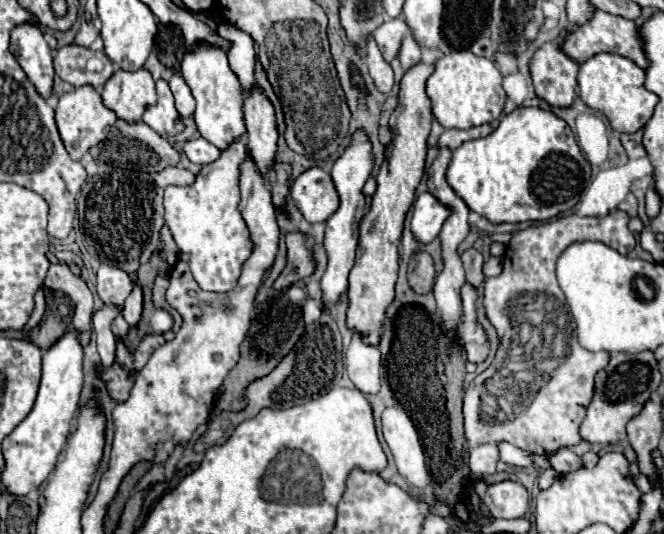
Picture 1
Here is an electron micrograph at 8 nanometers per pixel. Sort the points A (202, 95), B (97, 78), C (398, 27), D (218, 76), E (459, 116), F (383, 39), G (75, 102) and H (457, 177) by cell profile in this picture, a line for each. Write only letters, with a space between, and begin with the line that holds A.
A D
B
C F
E
G
H

